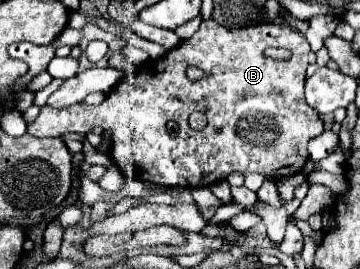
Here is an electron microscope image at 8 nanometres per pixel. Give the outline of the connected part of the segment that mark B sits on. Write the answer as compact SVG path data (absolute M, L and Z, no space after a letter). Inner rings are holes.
M209 20L209 22L201 22L199 30L189 38L189 40L183 40L179 46L175 46L173 50L167 52L165 58L159 58L159 60L149 60L145 62L145 68L139 70L139 74L135 76L129 76L129 78L123 78L109 94L107 98L99 104L99 106L85 106L85 104L73 104L69 108L63 108L63 110L57 110L57 108L51 108L51 106L43 106L39 116L27 124L27 132L31 132L33 136L61 136L61 134L67 134L67 132L79 132L79 134L87 134L91 132L93 126L101 126L103 130L109 130L111 136L113 136L113 148L111 148L111 158L113 162L121 168L121 172L127 176L127 178L133 178L133 180L141 180L141 182L151 182L151 184L165 184L165 186L177 186L177 188L203 188L203 186L211 186L213 182L219 182L223 180L229 172L237 170L237 172L243 172L243 174L249 174L249 172L259 172L263 174L265 178L287 178L287 176L293 176L297 174L303 164L307 162L307 142L319 134L323 134L323 122L319 118L319 114L315 114L315 110L311 110L311 106L307 106L305 98L303 98L303 84L305 84L305 70L307 70L307 56L309 56L309 42L307 38L297 32L297 30L291 30L289 26L285 24L275 24L275 22L263 22L263 24L253 24L253 26L223 26L215 20ZM267 48L287 48L291 52L291 58L289 60L273 60L269 56L265 56L263 52ZM189 66L197 66L199 70L207 72L209 76L197 80L197 82L191 82L187 78L187 68ZM193 112L205 112L207 116L207 126L205 130L193 130L189 126L189 116ZM167 122L175 122L179 126L179 132L177 134L169 134L167 132Z

